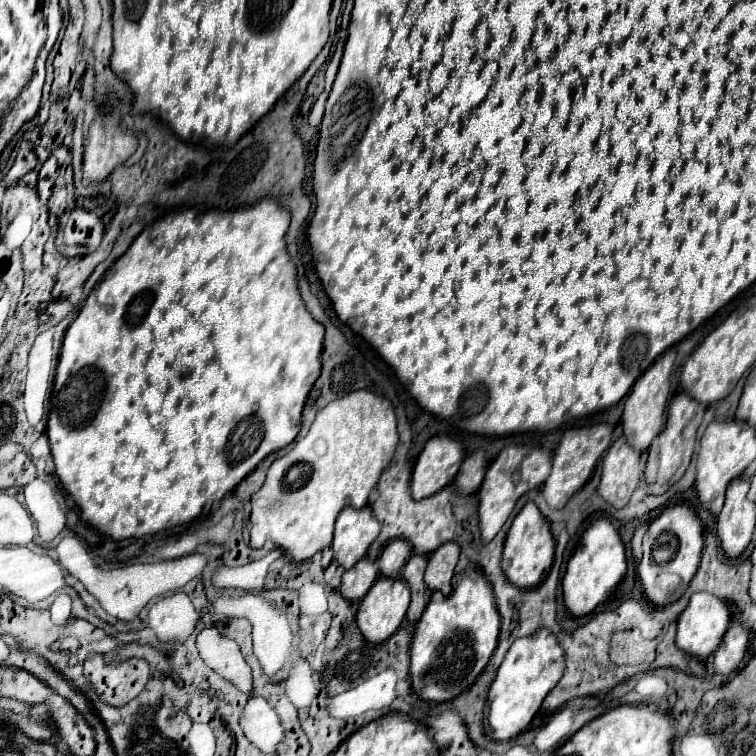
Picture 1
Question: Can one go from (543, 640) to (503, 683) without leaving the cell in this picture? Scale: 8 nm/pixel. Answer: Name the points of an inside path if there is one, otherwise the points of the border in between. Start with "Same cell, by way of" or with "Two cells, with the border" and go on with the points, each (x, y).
Same cell, by way of (528, 667)

